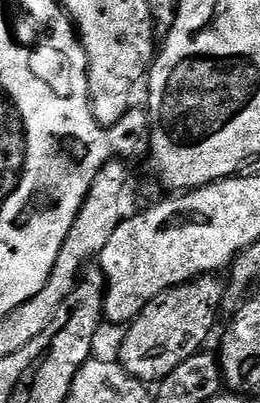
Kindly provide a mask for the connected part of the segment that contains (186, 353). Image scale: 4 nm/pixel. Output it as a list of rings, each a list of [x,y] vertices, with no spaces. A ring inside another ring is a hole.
[[[207,275],[198,277],[195,281],[187,281],[185,285],[167,289],[166,292],[156,295],[156,299],[152,299],[152,303],[144,307],[144,311],[140,311],[140,315],[125,330],[126,338],[122,341],[120,364],[128,375],[143,383],[157,383],[172,375],[172,371],[176,371],[176,367],[180,367],[184,359],[192,359],[192,355],[203,352],[205,345],[202,344],[209,339],[222,309],[224,285],[218,279],[217,276]]]

